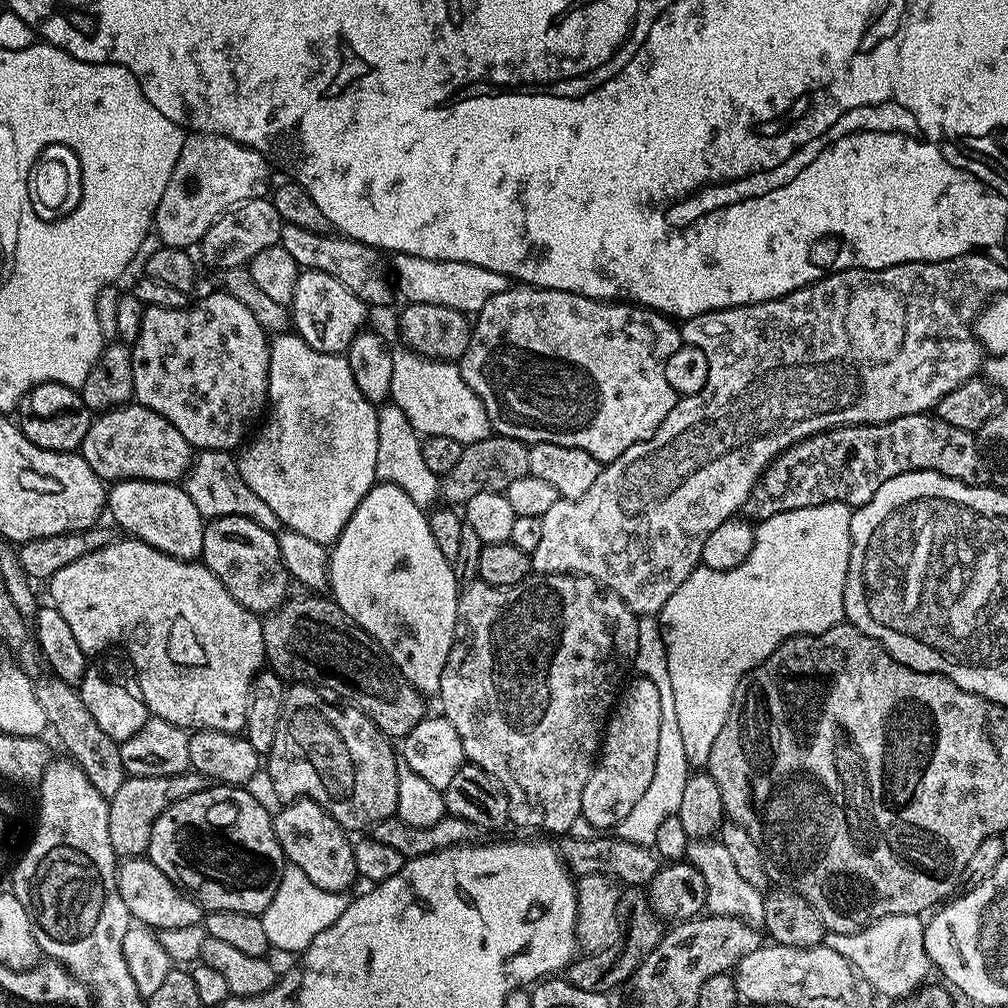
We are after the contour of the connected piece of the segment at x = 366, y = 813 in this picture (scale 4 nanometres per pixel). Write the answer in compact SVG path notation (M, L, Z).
M292 682L285 687L278 728L274 730L274 744L266 753L268 780L280 802L308 797L327 811L345 830L371 829L388 816L396 815L398 806L398 756L392 753L389 737L372 719L358 708L331 704L319 687L307 682Z

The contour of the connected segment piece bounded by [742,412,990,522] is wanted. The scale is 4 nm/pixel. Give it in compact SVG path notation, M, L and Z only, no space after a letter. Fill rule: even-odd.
M919 412L894 418L885 424L842 424L791 444L782 455L770 461L750 490L742 512L749 521L759 522L774 518L774 514L786 514L790 510L823 504L846 504L855 510L874 498L882 482L890 482L890 478L907 472L941 472L943 476L960 480L963 484L977 486L987 485L990 480L990 469L984 462L984 455L980 453L973 433L958 430L958 426L950 426L950 422L942 422L942 418L934 414Z

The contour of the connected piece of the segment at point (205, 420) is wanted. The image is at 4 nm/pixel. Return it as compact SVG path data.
M223 290L215 291L210 293L205 300L200 300L197 304L195 301L187 308L145 307L142 330L138 334L135 344L131 345L132 361L134 362L134 390L136 391L134 400L135 403L162 414L162 418L166 418L166 422L173 424L178 430L178 434L182 434L182 438L186 438L186 442L192 445L193 449L209 448L210 450L227 452L239 449L245 443L246 437L249 435L248 427L256 419L258 419L257 421L261 419L260 411L263 408L265 411L268 404L268 345L270 336L269 333L264 331L264 327L260 325L258 318L242 302L238 302L238 298L234 298L229 292Z

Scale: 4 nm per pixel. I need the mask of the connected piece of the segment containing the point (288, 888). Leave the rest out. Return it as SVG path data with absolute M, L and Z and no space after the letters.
M293 866L285 867L282 874L282 882L278 882L278 890L270 902L270 906L262 914L262 919L266 928L266 936L273 949L280 952L296 952L303 954L346 910L349 897L343 892L331 892L330 890L319 889L306 878L302 870Z

